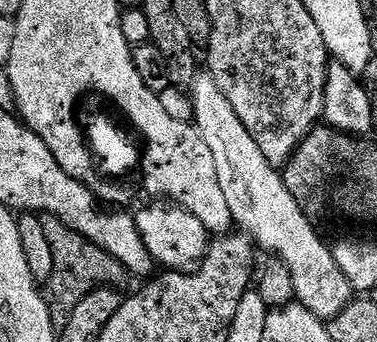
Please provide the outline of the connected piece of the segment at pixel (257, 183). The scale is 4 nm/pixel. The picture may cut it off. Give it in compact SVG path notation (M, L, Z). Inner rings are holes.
M208 74L198 75L191 87L193 94L193 116L195 127L200 132L203 142L211 146L211 154L215 157L215 170L219 170L219 186L227 198L227 206L231 206L233 223L244 235L253 241L258 249L266 248L269 254L276 254L291 270L291 282L295 282L295 300L302 304L311 314L315 314L326 322L333 320L351 303L351 289L347 278L339 270L333 257L333 249L321 241L319 233L313 229L306 209L293 197L291 190L287 190L284 175L278 169L272 168L263 158L263 150L255 146L255 138L247 134L247 126L239 122L239 114L231 110L231 102L223 98L223 90L215 86L215 78Z

